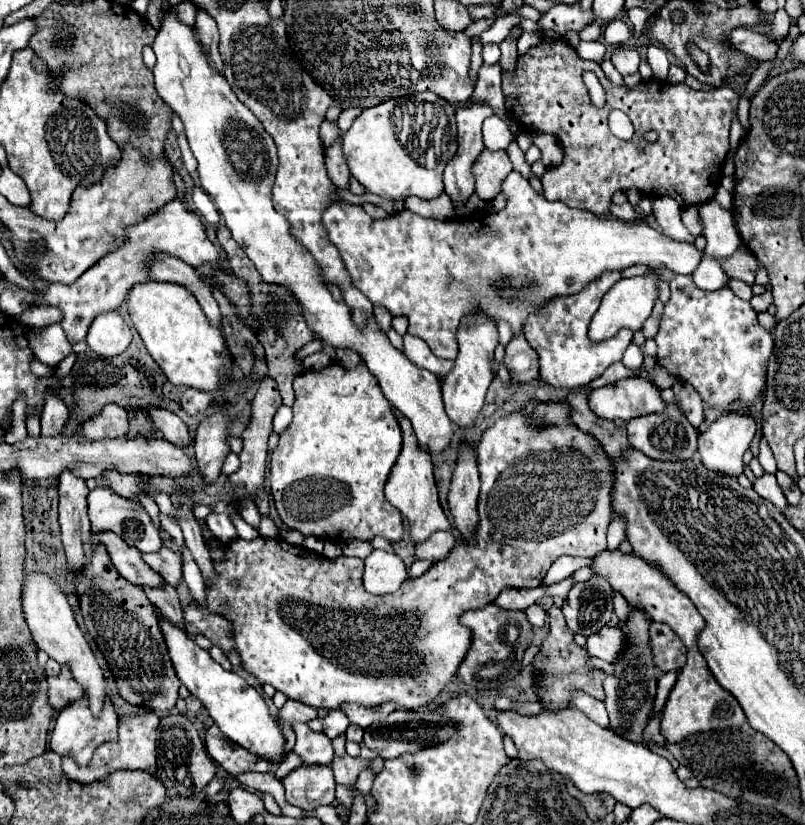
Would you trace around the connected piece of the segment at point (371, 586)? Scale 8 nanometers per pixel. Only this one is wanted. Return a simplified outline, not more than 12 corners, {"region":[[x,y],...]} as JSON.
{"region":[[385,550],[365,558],[363,586],[391,594],[407,578],[403,560]]}

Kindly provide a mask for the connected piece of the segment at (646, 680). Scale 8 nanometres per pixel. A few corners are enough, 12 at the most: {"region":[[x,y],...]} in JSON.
{"region":[[637,608],[619,622],[627,644],[605,674],[609,728],[679,762],[645,742],[657,690],[651,618]]}

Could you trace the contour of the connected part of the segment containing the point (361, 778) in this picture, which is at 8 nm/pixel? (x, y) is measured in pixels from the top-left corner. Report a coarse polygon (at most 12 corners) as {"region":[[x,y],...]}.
{"region":[[370,768],[359,774],[356,788],[363,794],[371,791],[375,777]]}

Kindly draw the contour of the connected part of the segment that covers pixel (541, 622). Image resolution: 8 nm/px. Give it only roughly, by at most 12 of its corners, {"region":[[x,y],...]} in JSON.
{"region":[[539,604],[525,610],[531,626],[545,626],[545,610]]}

